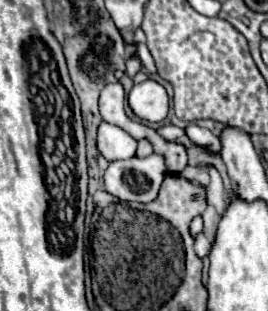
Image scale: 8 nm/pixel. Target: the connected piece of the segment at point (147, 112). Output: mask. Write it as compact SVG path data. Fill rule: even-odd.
M152 79L138 83L132 87L128 103L132 111L144 121L162 121L168 113L168 93L166 89Z

